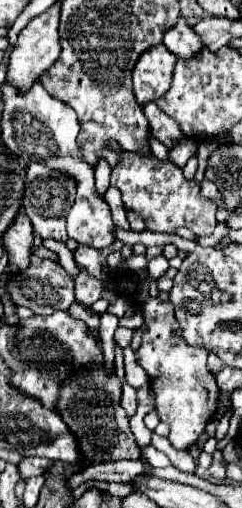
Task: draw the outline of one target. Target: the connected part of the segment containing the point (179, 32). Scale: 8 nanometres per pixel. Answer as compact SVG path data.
M179 18L177 26L171 28L171 32L167 32L165 46L169 52L173 52L177 58L183 60L191 60L201 54L201 40L185 18Z

